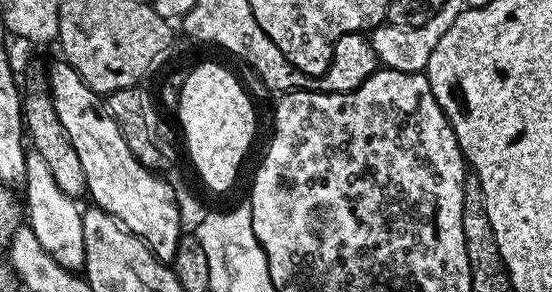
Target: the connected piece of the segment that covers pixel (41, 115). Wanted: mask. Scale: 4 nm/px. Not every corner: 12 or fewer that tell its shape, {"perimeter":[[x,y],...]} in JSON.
{"perimeter":[[32,64],[23,93],[31,149],[46,160],[58,190],[88,191],[86,170],[58,122],[48,73]]}

